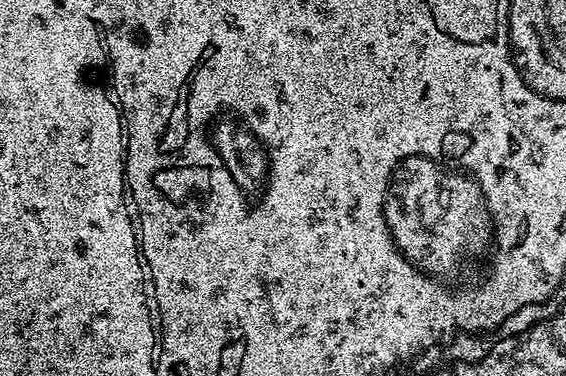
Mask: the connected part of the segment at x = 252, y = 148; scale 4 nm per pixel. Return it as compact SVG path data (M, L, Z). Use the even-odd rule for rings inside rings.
M218 105L209 119L201 123L201 139L205 139L205 147L213 151L213 160L219 164L219 173L227 177L237 195L241 195L241 203L245 203L246 213L256 213L257 207L267 202L269 187L273 187L273 155L265 148L265 139L261 139L258 131L253 131L253 123L236 111L234 107Z

